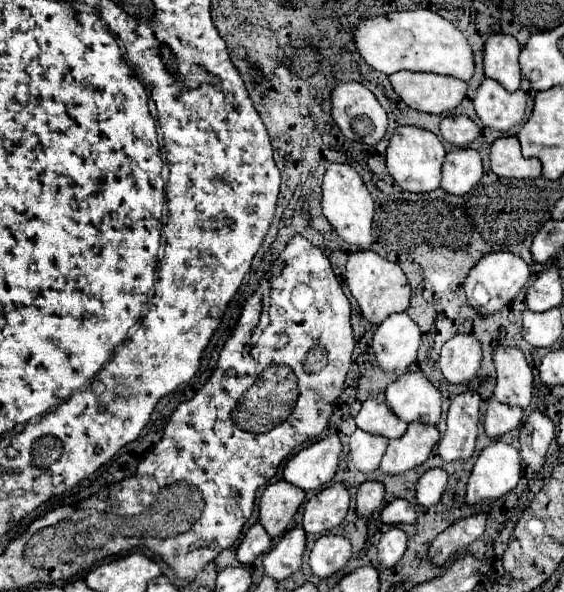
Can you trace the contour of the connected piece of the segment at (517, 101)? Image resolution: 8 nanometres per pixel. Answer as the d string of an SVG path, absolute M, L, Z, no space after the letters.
M483 79L477 87L473 107L485 127L507 131L523 121L525 101L525 91L517 89L509 93L501 87L501 83L493 79Z

